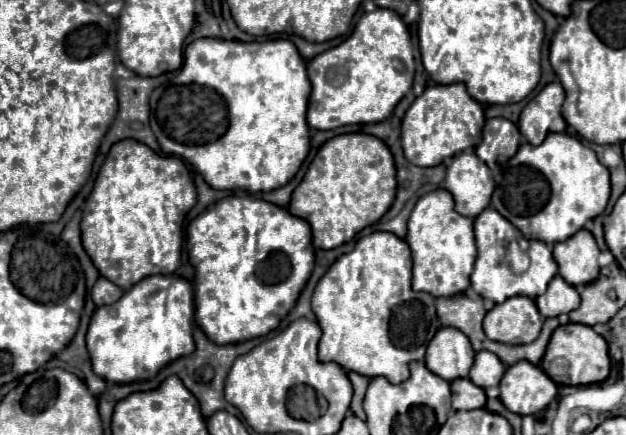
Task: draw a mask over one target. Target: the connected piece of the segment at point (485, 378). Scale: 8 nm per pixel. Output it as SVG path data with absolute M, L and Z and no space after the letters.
M479 351L475 355L475 363L471 367L469 379L475 385L487 389L487 387L499 385L503 373L505 373L503 363L499 363L499 359L495 359L495 355L491 355L491 351Z

